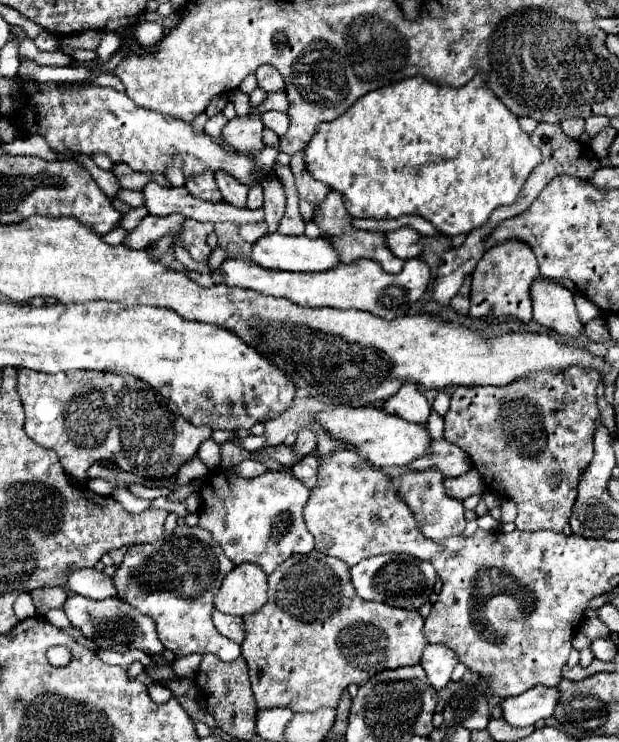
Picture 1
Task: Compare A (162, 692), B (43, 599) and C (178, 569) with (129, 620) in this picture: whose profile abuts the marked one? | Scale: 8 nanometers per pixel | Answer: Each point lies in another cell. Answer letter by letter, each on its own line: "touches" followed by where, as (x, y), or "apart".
A: apart
B: touches (66, 600)
C: touches (144, 616)

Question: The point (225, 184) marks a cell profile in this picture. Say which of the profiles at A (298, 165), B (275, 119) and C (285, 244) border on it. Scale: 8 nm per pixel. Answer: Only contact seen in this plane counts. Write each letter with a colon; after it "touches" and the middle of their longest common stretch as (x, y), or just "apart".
A: apart
B: apart
C: apart

